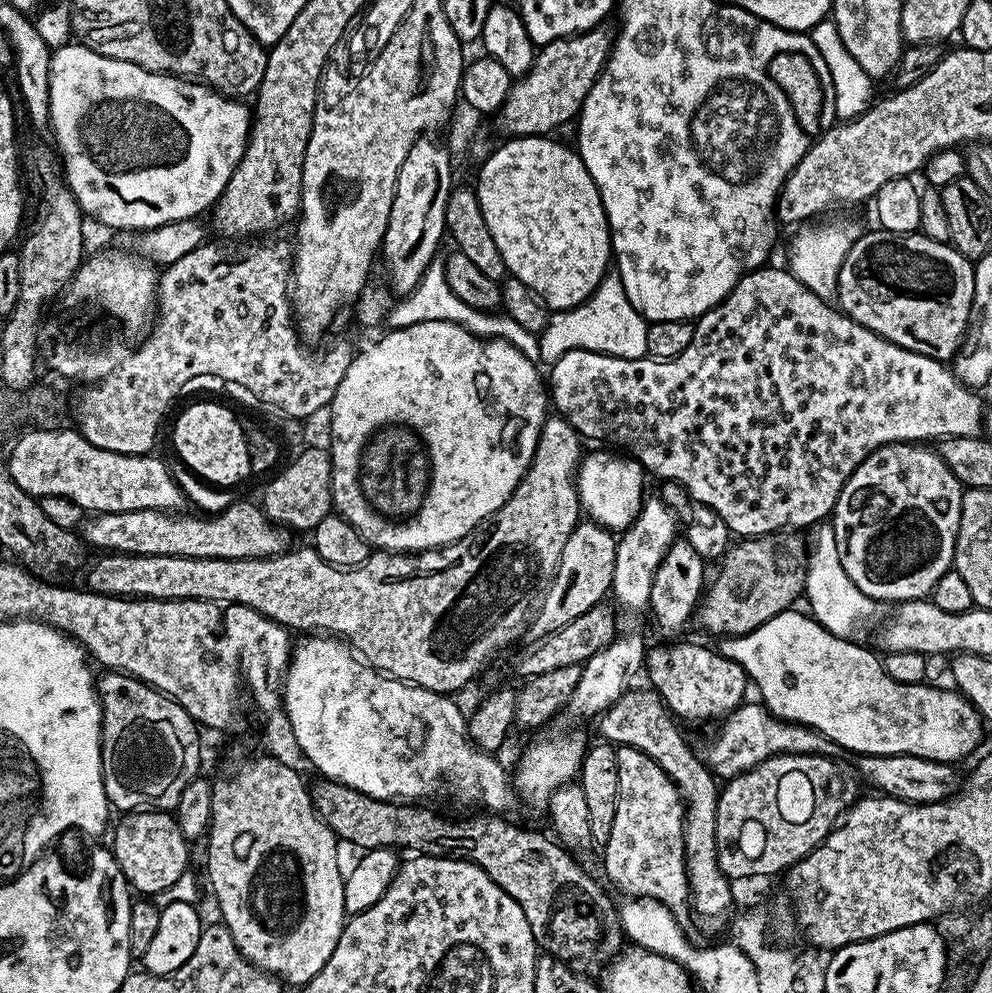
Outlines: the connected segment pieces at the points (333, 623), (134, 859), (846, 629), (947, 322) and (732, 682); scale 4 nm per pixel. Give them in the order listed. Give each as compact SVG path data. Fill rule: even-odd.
M559 414L549 415L544 421L540 431L540 441L536 447L536 455L532 457L532 464L516 491L506 501L502 507L494 514L490 514L474 530L470 530L460 540L453 544L445 544L442 548L427 548L425 552L385 552L383 550L373 551L356 568L336 568L316 553L315 548L305 546L293 547L291 550L281 554L281 556L267 556L261 560L223 560L214 558L190 558L189 556L125 556L123 554L100 554L96 561L88 568L87 587L94 592L101 592L107 596L122 596L125 598L143 598L145 600L219 600L225 604L245 604L254 610L258 610L266 618L284 625L289 630L295 628L305 628L303 631L308 634L331 634L347 642L371 667L378 672L383 672L402 680L405 684L417 684L431 692L442 692L445 694L456 694L459 688L464 688L484 667L488 664L488 659L495 654L499 648L506 648L519 638L520 632L525 631L530 620L530 613L534 608L534 601L541 595L542 589L556 575L557 568L560 567L562 558L562 546L566 546L566 538L576 529L578 521L582 516L580 507L580 495L576 493L576 474L582 459L580 452L582 437L580 433L568 424L568 421Z
M130 812L119 817L110 851L129 885L140 894L156 894L172 888L188 868L190 841L184 837L172 812Z
M821 523L815 529L814 536L814 548L806 558L805 565L805 591L804 596L807 600L807 607L813 619L817 620L824 629L830 630L836 637L842 637L844 639L853 639L857 637L858 626L862 625L866 620L870 619L878 608L877 601L873 600L871 596L864 595L858 589L858 586L854 582L850 581L850 576L846 574L846 570L843 569L841 559L838 556L837 542L834 539L833 528L829 523Z
M875 231L865 236L864 233L857 235L842 262L835 295L840 311L906 350L926 354L935 360L951 361L968 331L968 319L972 313L976 281L973 261L967 260L951 243L932 240L923 234Z
M660 644L657 648L647 649L647 683L660 695L677 721L689 720L692 724L699 720L716 722L729 716L743 703L746 686L750 682L744 668L716 652L700 644Z

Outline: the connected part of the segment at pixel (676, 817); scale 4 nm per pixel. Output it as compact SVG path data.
M635 750L617 751L618 810L614 810L614 827L610 838L602 845L604 872L632 898L645 896L662 902L672 913L680 914L689 903L688 879L684 865L684 799L676 783L646 754Z

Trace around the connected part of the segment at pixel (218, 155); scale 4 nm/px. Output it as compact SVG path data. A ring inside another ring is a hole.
M69 42L55 49L48 71L48 122L51 135L56 135L55 147L62 157L64 178L68 181L68 188L80 204L80 210L85 217L92 219L93 216L98 223L105 224L108 228L147 230L166 223L174 223L175 220L199 217L201 215L199 212L207 213L220 199L224 187L230 182L234 170L244 157L244 151L248 149L248 138L254 116L249 105L247 108L244 104L247 103L231 96L221 96L215 88L209 88L206 84L178 76L167 76L164 72L148 72L142 66L134 66L134 62L106 58L79 42Z

